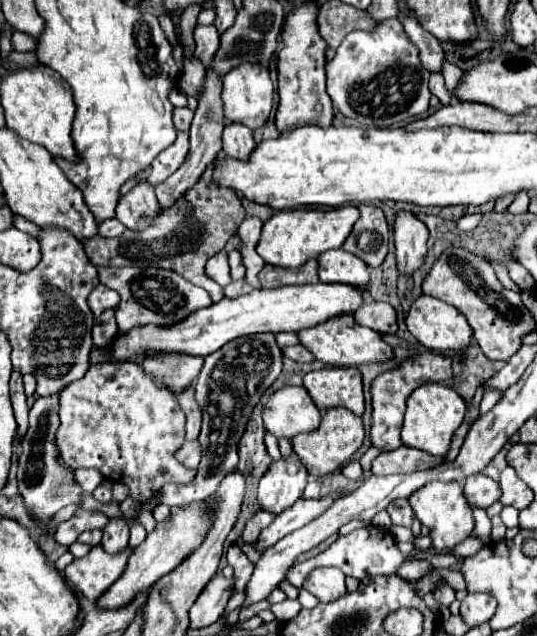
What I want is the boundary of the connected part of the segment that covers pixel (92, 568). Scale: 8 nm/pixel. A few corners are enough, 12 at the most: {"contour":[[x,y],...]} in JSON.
{"contour":[[95,546],[65,574],[95,602],[123,574],[131,548],[111,556]]}

